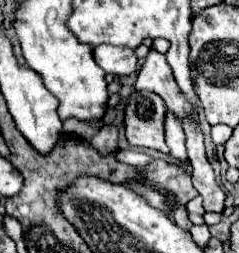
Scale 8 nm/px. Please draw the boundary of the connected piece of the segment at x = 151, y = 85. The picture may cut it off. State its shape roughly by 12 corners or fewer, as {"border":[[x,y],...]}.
{"border":[[148,52],[136,88],[156,92],[180,120],[190,110],[166,54]]}

